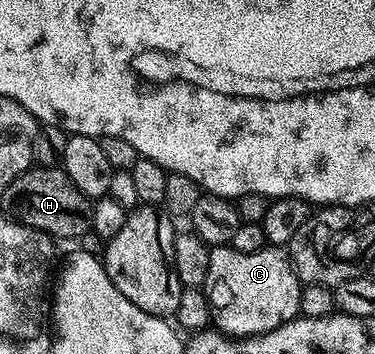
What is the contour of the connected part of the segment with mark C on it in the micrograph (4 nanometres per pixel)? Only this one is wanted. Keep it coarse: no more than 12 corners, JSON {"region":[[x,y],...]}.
{"region":[[211,247],[214,325],[251,338],[300,317],[286,249]]}

